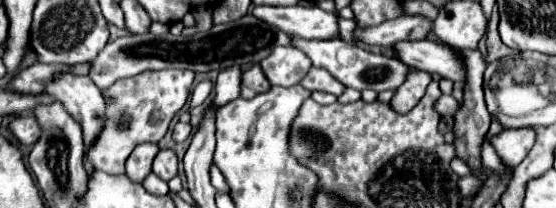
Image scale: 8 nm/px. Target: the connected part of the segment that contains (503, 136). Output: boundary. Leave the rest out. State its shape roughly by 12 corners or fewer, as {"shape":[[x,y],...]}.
{"shape":[[531,128],[491,138],[501,160],[515,168],[533,148]]}

